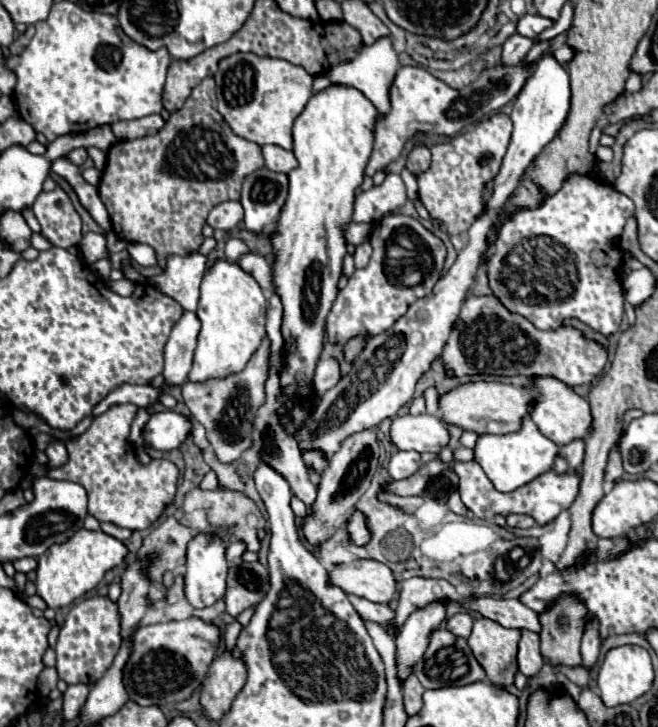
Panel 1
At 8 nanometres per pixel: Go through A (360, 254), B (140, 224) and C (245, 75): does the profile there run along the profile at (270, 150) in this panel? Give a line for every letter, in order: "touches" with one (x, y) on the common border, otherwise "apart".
A: apart
B: touches (262, 156)
C: touches (277, 145)

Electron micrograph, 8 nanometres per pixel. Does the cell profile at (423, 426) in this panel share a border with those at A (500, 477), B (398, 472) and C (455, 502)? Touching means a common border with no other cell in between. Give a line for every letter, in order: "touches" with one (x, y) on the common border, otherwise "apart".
A: apart
B: touches (407, 450)
C: apart

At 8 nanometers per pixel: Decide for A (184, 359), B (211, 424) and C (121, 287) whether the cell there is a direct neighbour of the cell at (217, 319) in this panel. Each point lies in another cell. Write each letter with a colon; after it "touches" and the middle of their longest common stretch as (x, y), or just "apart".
A: touches (195, 344)
B: touches (232, 372)
C: apart

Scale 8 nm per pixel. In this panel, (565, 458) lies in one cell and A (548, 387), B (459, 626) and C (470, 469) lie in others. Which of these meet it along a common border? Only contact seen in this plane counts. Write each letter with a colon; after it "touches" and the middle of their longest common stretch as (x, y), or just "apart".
A: touches (571, 441)
B: apart
C: touches (564, 472)

